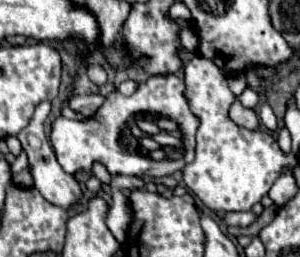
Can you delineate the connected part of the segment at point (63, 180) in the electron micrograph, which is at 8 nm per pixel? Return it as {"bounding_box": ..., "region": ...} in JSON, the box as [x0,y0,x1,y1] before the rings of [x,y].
{"bounding_box":[18,101,82,209],"region":[[[42,101],[36,107],[36,113],[32,117],[32,123],[24,131],[18,133],[18,139],[22,143],[22,149],[26,149],[26,153],[28,153],[30,169],[32,169],[32,177],[34,177],[34,187],[42,193],[42,197],[46,201],[50,201],[50,203],[54,203],[54,205],[58,205],[62,209],[70,209],[72,205],[76,205],[82,199],[82,189],[80,189],[78,181],[74,179],[74,175],[68,175],[60,167],[60,163],[58,163],[58,159],[56,159],[50,143],[48,143],[48,137],[44,133],[44,119],[48,117],[48,113],[50,113],[50,103],[48,101]]]}

